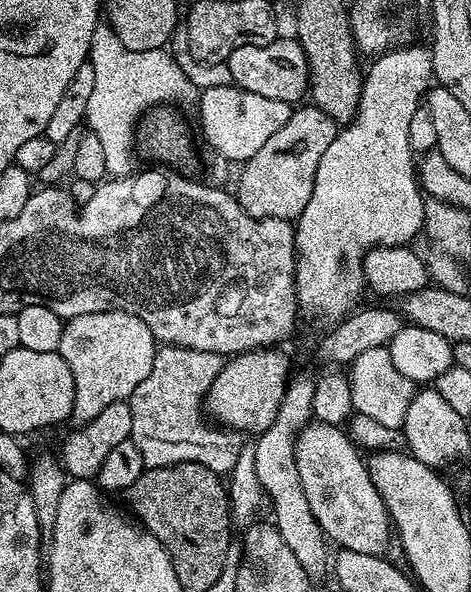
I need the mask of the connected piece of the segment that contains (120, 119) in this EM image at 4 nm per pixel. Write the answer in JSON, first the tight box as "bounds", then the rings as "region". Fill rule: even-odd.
{"bounds":[86,22,157,176],"region":[[[101,22],[95,27],[89,62],[93,66],[93,95],[89,98],[86,127],[101,141],[105,153],[107,176],[132,175],[131,163],[135,160],[135,127],[140,127],[145,113],[157,106],[157,84],[141,84],[141,68],[133,68],[133,56],[127,54],[127,48],[121,46],[121,38],[111,28],[110,24]]]}

